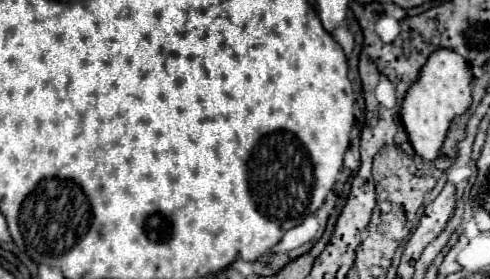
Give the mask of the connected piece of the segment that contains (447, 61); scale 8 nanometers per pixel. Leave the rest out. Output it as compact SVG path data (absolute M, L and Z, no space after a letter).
M436 49L428 61L422 65L418 79L410 85L410 89L404 95L402 109L400 109L400 119L402 125L408 133L408 141L412 143L414 151L418 157L432 161L438 157L438 151L444 143L446 131L450 127L450 121L456 115L462 115L470 103L472 103L472 71L458 55L456 51L450 49Z

